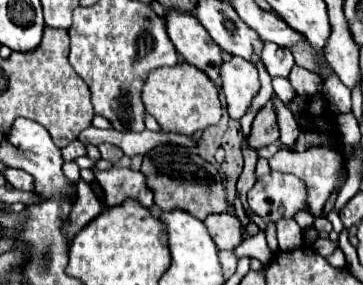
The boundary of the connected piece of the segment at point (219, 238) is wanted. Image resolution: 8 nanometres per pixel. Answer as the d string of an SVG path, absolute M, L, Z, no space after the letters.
M230 213L206 217L204 225L218 249L236 249L242 243L240 221Z

